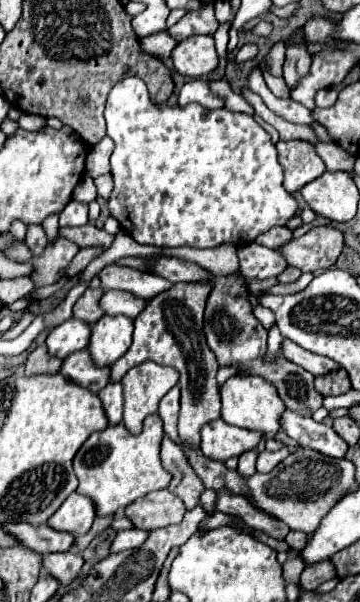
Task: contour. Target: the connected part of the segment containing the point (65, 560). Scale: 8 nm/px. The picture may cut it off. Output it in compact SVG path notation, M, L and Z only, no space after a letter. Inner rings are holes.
M51 553L43 557L43 569L51 573L59 583L69 585L81 571L83 567L83 557L77 553Z

